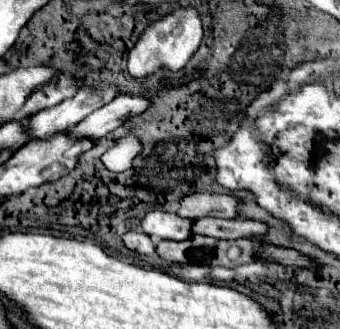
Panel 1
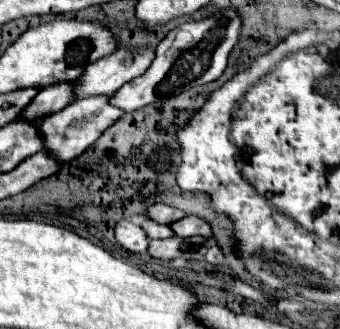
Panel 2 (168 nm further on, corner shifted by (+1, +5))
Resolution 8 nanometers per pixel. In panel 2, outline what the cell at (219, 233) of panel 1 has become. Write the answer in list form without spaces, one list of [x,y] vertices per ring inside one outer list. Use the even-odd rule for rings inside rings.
[[[185,216],[185,218],[177,220],[177,222],[173,222],[171,230],[179,238],[191,238],[191,236],[207,238],[207,236],[211,236],[209,224],[205,220],[201,220],[201,218],[197,218],[197,216]]]

